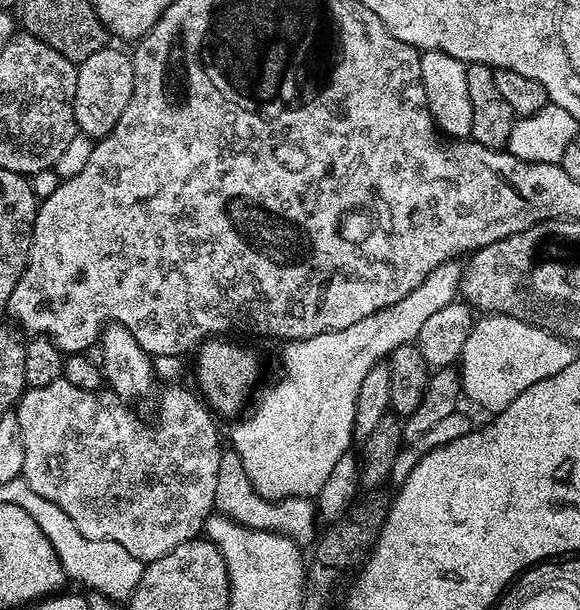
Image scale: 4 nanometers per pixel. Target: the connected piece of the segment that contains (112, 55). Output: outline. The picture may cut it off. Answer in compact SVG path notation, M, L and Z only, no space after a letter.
M107 47L96 51L96 55L88 55L78 65L76 75L76 99L74 100L74 118L79 130L87 133L90 139L107 137L120 123L120 115L124 115L124 107L128 107L128 99L132 99L134 90L134 59L129 52Z

